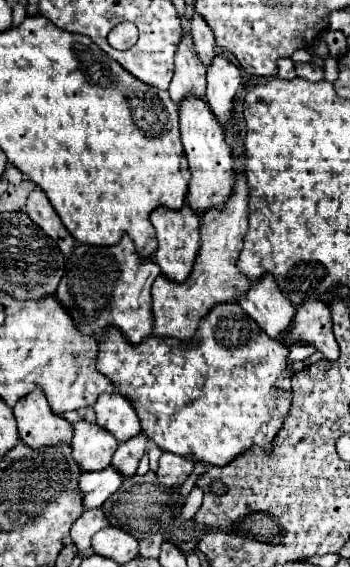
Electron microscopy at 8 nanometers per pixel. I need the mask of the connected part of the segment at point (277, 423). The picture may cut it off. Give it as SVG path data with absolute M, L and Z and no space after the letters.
M218 304L212 308L200 330L202 342L148 336L148 340L136 346L128 344L120 332L108 332L100 342L96 368L130 400L140 418L142 432L164 452L190 458L192 462L226 466L244 454L246 448L260 446L262 450L272 450L272 440L292 406L290 378L286 374L288 348L280 340L272 340L238 304Z

